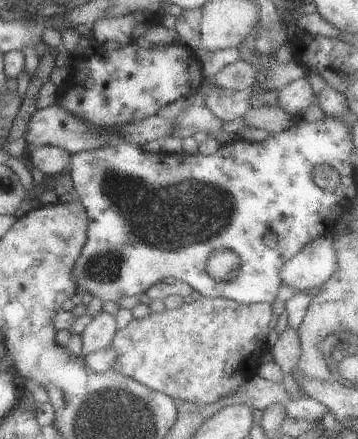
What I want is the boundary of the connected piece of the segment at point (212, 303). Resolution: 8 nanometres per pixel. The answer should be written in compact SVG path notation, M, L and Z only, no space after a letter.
M207 297L184 303L177 309L149 314L143 319L133 319L126 328L117 330L108 347L118 353L112 369L125 377L136 379L152 390L167 394L194 406L216 404L218 399L236 392L244 382L257 374L260 357L269 349L267 336L272 320L271 303L244 304L224 297Z

